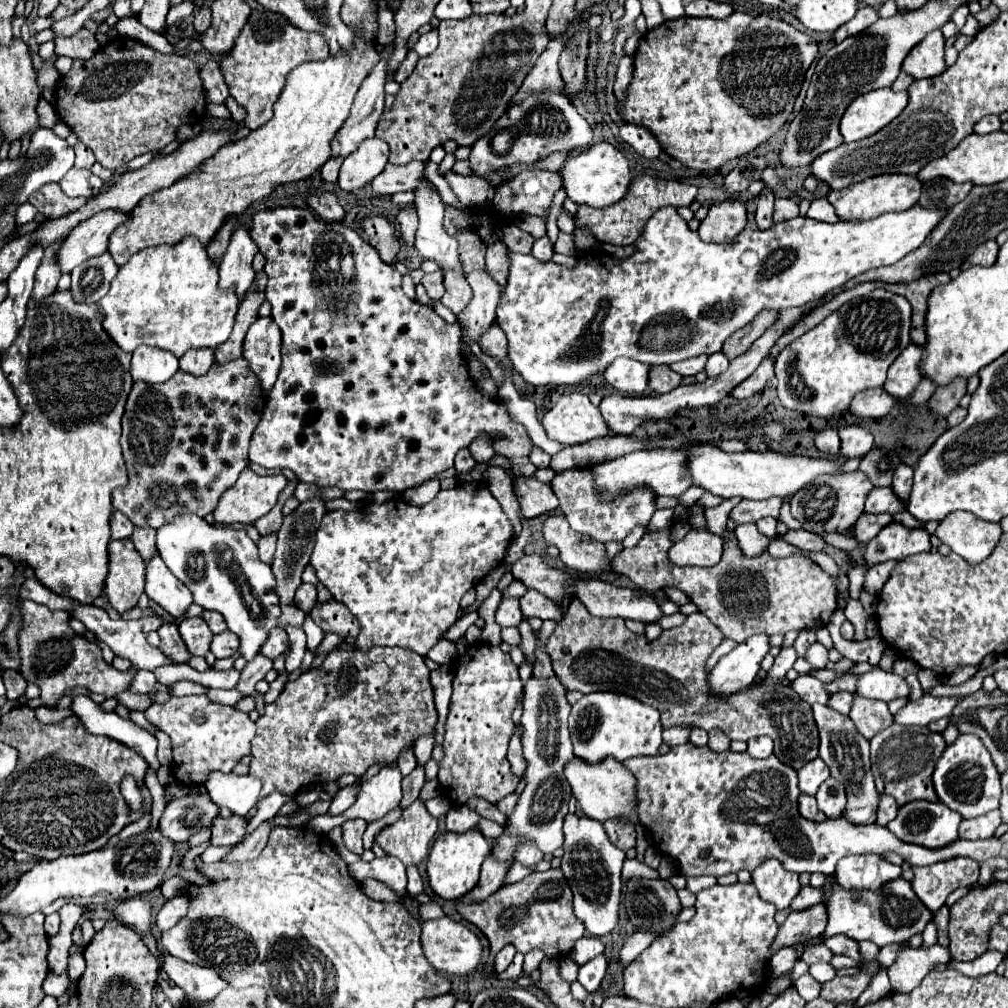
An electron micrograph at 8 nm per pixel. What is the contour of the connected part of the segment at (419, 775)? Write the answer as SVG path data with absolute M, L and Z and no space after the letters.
M420 765L408 777L402 779L402 789L404 789L404 797L402 797L402 803L400 803L402 809L406 809L408 805L412 805L418 799L424 781L426 781L424 779L424 767L420 767Z

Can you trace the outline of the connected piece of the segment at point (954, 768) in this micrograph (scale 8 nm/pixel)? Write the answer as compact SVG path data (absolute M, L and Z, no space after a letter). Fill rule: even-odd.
M960 735L952 745L948 745L940 761L936 763L932 779L938 799L952 811L960 813L964 819L980 817L998 809L1000 773L996 771L988 749L976 735Z

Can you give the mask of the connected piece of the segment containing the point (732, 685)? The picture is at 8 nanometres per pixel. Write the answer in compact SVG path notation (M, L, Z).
M750 637L750 641L744 641L728 655L720 657L716 667L712 669L714 675L710 671L710 689L716 695L732 695L746 689L750 683L756 681L760 663L768 655L768 651L768 637Z

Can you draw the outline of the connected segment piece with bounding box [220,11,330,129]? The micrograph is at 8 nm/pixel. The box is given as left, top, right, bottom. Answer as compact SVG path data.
M252 11L240 37L236 39L234 49L220 61L230 95L248 111L244 127L258 129L262 123L270 121L272 107L282 93L282 85L286 85L290 69L298 67L302 61L322 61L328 55L328 45L320 35L306 33L290 25L288 19L280 13Z

